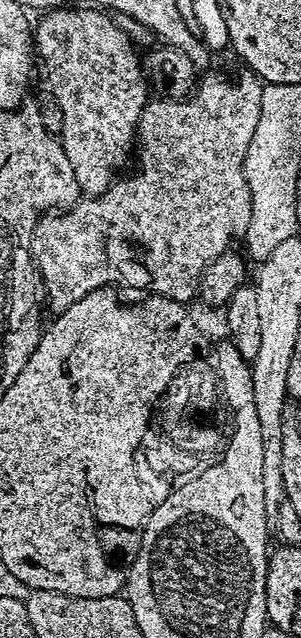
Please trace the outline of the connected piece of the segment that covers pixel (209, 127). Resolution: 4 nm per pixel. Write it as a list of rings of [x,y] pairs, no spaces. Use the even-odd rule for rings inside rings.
[[[242,71],[239,77],[229,81],[222,73],[207,72],[206,78],[201,78],[200,84],[193,94],[185,99],[161,99],[162,101],[147,100],[146,110],[142,112],[142,118],[138,121],[138,135],[136,138],[136,161],[138,157],[138,170],[135,173],[127,172],[119,176],[114,184],[103,193],[83,196],[76,204],[71,205],[65,211],[55,212],[53,215],[44,215],[38,220],[34,229],[32,252],[42,275],[45,296],[48,305],[54,311],[61,311],[72,307],[84,295],[103,287],[117,286],[117,281],[122,285],[131,285],[134,289],[146,289],[151,294],[160,297],[170,297],[174,301],[189,302],[189,297],[195,296],[199,288],[202,275],[211,263],[224,252],[231,248],[234,237],[245,238],[250,232],[250,220],[254,207],[253,197],[250,194],[248,179],[246,178],[246,156],[248,155],[248,143],[252,143],[252,135],[256,132],[256,123],[260,120],[260,99],[262,98],[263,82],[255,73]]]

